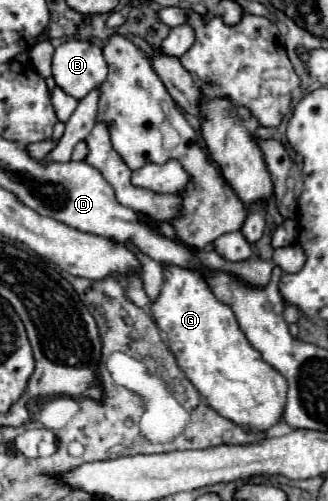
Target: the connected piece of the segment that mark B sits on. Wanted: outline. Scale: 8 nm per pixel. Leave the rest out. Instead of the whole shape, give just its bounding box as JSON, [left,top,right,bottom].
[53,40,107,98]

